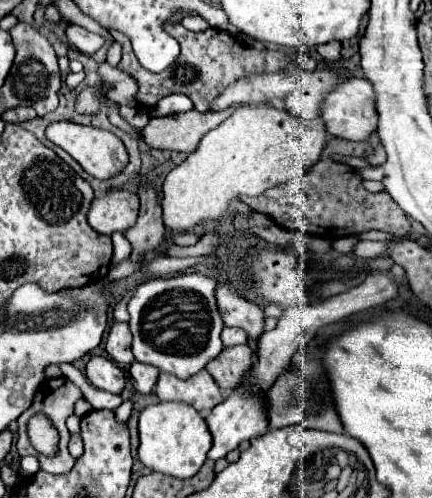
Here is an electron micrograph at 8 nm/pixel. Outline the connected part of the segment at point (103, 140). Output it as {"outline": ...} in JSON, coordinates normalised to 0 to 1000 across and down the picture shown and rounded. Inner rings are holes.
{"outline":[[[144,243],[144,247],[111,251],[106,275],[125,291],[134,291],[153,307],[162,307],[190,331],[190,339],[199,339],[199,347],[222,359],[255,359],[255,355],[273,351],[296,331],[296,307],[292,307],[287,287],[264,267],[255,267],[245,259],[222,259],[222,255],[199,255],[199,251]]]}

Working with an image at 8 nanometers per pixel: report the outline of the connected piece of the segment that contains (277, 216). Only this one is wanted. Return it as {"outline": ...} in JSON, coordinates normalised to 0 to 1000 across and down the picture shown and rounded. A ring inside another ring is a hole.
{"outline":[[[750,311],[750,319],[708,347],[708,404],[704,404],[704,359],[681,359],[657,371],[639,371],[620,384],[611,384],[597,396],[565,400],[565,408],[597,424],[620,432],[639,452],[657,460],[690,460],[699,468],[727,468],[745,476],[801,476],[801,472],[833,472],[856,460],[898,464],[912,476],[949,476],[954,452],[935,424],[907,404],[898,388],[856,388],[838,371],[833,347],[824,347],[819,335],[801,327],[773,323],[764,311]],[[764,331],[773,335],[764,351]]]}

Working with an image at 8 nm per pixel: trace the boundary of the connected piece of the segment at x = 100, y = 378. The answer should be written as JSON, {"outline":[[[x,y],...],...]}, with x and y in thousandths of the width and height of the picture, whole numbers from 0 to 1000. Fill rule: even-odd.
{"outline":[[[218,713],[204,725],[199,757],[222,781],[255,785],[255,789],[282,789],[292,773],[287,745],[264,725],[255,725],[250,717],[231,717],[231,713]]]}

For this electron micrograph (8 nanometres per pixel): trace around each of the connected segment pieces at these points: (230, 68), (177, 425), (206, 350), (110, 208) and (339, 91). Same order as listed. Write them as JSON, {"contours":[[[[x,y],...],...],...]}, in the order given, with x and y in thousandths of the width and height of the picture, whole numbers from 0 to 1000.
{"contours":[[[[389,42],[380,50],[380,58],[417,86],[417,114],[407,118],[407,127],[398,127],[398,135],[389,135],[375,147],[347,147],[343,139],[333,139],[301,90],[301,78],[292,70],[278,70],[278,62],[255,62],[255,70],[264,74],[264,82],[278,82],[282,90],[282,122],[273,127],[273,139],[306,151],[319,167],[319,211],[329,219],[352,219],[361,215],[361,207],[398,187],[426,187],[449,203],[454,223],[481,223],[486,207],[546,159],[569,155],[569,151],[593,151],[593,147],[634,147],[634,143],[657,143],[662,135],[671,135],[671,118],[667,110],[657,110],[653,102],[593,102],[588,94],[565,90],[560,82],[551,82],[542,70],[505,62],[505,58],[481,58],[481,62],[435,62],[426,58],[417,46],[398,46]]],[[[412,805],[356,809],[333,817],[324,825],[319,865],[324,865],[324,898],[319,898],[324,926],[352,946],[412,962],[435,962],[454,954],[454,946],[477,926],[477,910],[491,898],[491,878],[477,845],[463,837],[454,821]]],[[[431,548],[412,552],[412,568],[329,568],[310,584],[301,608],[296,608],[296,629],[301,629],[301,665],[306,665],[306,709],[315,725],[343,729],[366,737],[370,745],[384,745],[407,757],[444,757],[458,745],[468,745],[481,725],[500,721],[509,713],[514,681],[509,665],[519,657],[505,616],[500,616],[500,596],[495,596],[500,564],[491,556],[472,556],[458,548]]],[[[255,380],[241,396],[213,404],[204,424],[204,448],[218,464],[259,472],[269,464],[292,464],[315,448],[324,404],[315,388],[287,380]]],[[[824,155],[801,159],[750,199],[745,239],[755,247],[755,263],[787,279],[847,283],[870,263],[870,247],[875,247],[875,227],[866,207],[870,207],[870,187],[852,159],[824,159]]]]}

